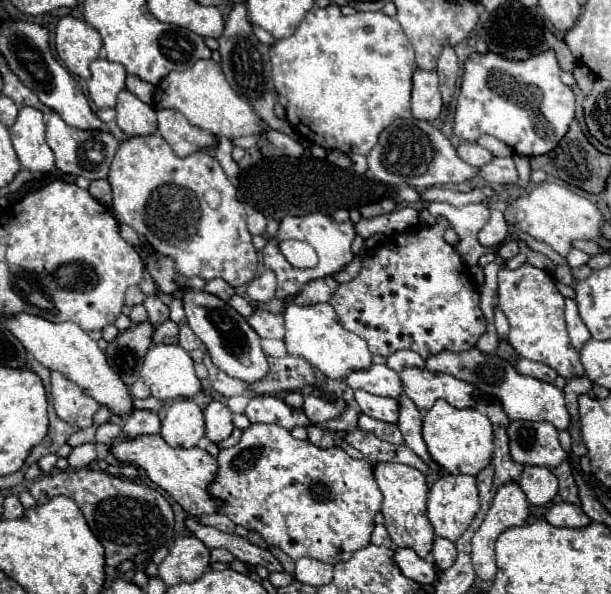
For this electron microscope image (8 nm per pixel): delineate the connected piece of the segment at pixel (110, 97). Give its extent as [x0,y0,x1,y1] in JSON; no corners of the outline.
[88,59,126,107]

